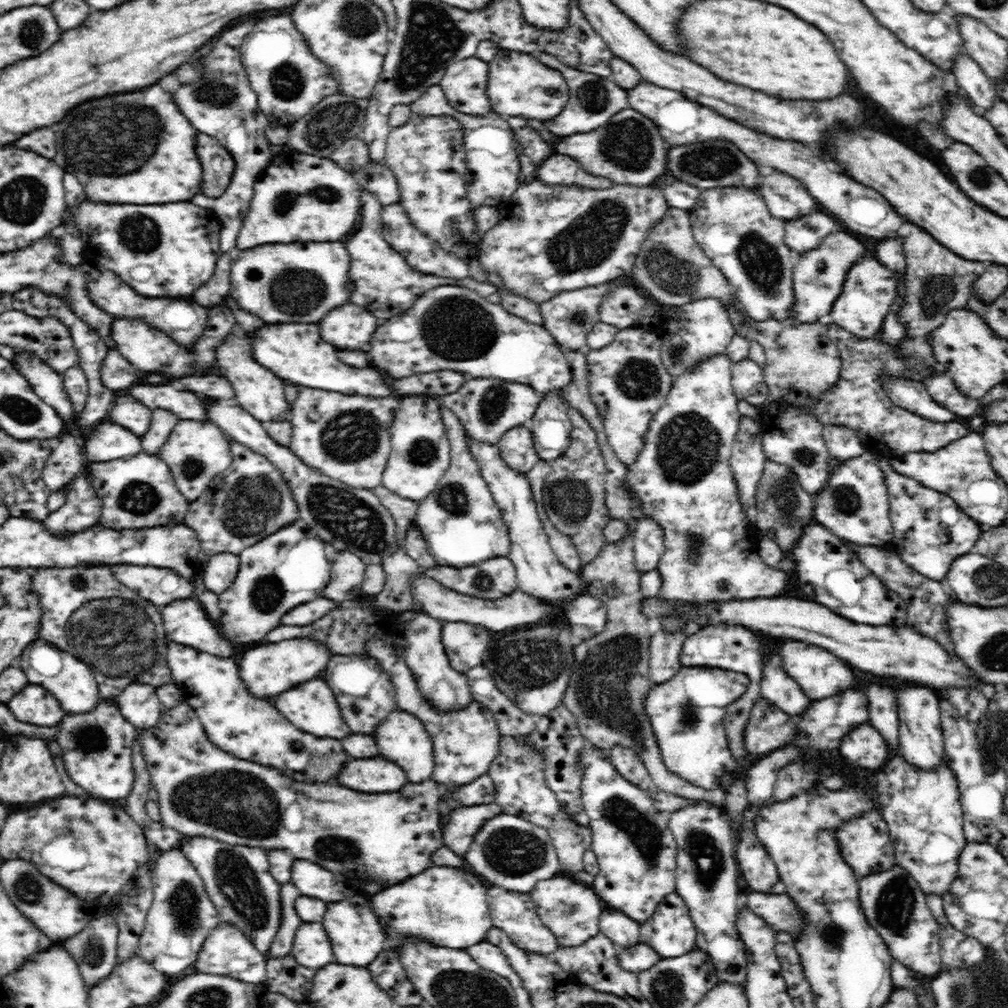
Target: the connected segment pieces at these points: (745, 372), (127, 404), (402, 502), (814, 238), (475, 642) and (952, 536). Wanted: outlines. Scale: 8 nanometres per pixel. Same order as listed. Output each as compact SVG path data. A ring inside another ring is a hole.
M745 360L733 364L731 372L732 386L738 400L744 400L753 405L768 402L768 385L764 382L763 369L754 360Z
M121 396L116 399L108 418L142 439L150 429L152 411L137 398Z
M384 485L375 486L372 491L377 493L381 503L393 513L397 521L397 540L402 541L410 522L414 522L418 510L418 501L405 499L389 491Z
M814 210L802 219L785 223L784 242L794 256L804 255L820 247L826 236L836 230L838 224L830 216Z
M448 622L442 624L442 643L448 661L454 670L465 673L467 670L484 664L482 656L488 644L488 630L479 624Z
M876 458L876 462L883 472L889 496L889 517L893 526L891 549L919 574L941 582L950 572L955 557L970 553L985 527L962 511L952 497L897 473L889 459Z

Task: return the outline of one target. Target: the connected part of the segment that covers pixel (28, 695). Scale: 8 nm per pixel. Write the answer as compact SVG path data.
M28 683L7 702L6 706L16 716L16 720L26 724L54 726L62 722L66 715L58 699L39 684Z

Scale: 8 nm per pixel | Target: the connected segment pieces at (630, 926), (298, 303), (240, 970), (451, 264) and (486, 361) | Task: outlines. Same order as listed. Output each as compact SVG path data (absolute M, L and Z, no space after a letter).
M604 910L599 919L599 932L612 939L618 948L640 943L638 922L615 910Z
M334 242L334 244L264 244L245 251L236 251L236 259L232 262L230 280L231 289L229 295L238 302L238 305L243 310L250 312L251 314L256 314L258 320L264 320L263 323L267 325L285 324L286 322L318 322L320 318L328 315L330 310L346 304L346 302L351 303L350 290L348 286L352 286L351 278L349 276L350 264L349 249L346 250L346 246L342 242Z
M220 923L206 938L205 944L194 964L196 973L217 973L220 976L237 977L241 981L264 984L267 977L267 957L257 949L248 934L237 925Z
M400 203L384 206L382 211L382 222L386 224L386 240L390 240L390 246L396 252L402 252L406 256L406 262L417 269L418 272L434 274L437 277L446 277L449 279L463 279L468 277L468 262L466 260L444 251L436 241L430 239L428 235L418 230L418 227L410 221L408 213Z
M442 285L431 288L408 311L398 315L398 320L386 320L378 326L378 336L370 346L370 362L390 372L394 378L404 378L416 372L434 370L456 370L466 372L473 378L494 377L514 383L530 385L536 392L546 394L554 389L567 388L572 380L572 369L564 357L563 350L552 334L542 325L533 324L509 313L504 306L493 304L474 289L461 286Z

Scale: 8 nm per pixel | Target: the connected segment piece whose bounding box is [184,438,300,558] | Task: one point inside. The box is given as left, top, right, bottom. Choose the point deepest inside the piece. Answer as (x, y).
(248, 501)

